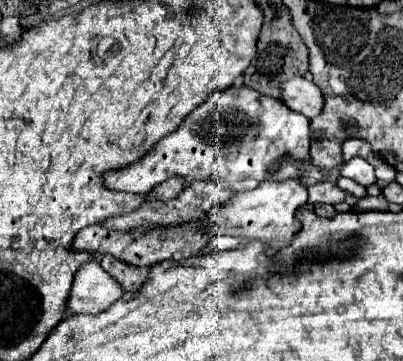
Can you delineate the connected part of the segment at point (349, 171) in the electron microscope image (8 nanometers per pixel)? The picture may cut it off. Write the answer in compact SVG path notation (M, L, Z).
M354 157L352 161L344 163L340 175L350 177L350 179L358 181L360 185L366 185L366 187L376 181L376 177L374 177L374 167L372 167L368 161L360 159L360 157Z

